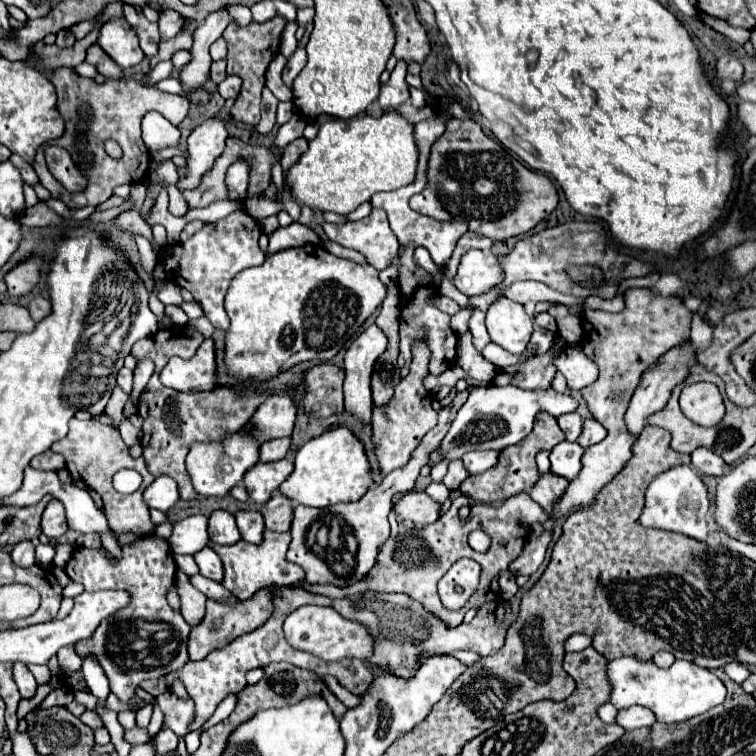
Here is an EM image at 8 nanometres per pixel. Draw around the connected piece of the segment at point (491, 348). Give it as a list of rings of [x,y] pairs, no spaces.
[[[487,344],[482,350],[483,358],[487,358],[489,362],[495,364],[497,368],[507,368],[507,366],[513,366],[513,364],[519,364],[519,362],[525,362],[529,358],[533,358],[535,354],[531,352],[523,352],[523,354],[509,354],[507,350],[503,350],[501,346],[497,344]]]

